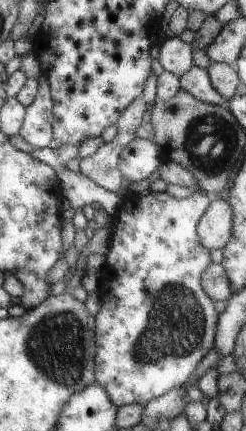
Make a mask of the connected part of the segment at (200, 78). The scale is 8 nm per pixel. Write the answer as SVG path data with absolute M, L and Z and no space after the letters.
M193 66L187 73L178 76L181 89L188 90L193 97L200 99L211 105L219 107L229 105L229 99L219 95L211 83L208 70L199 66Z

